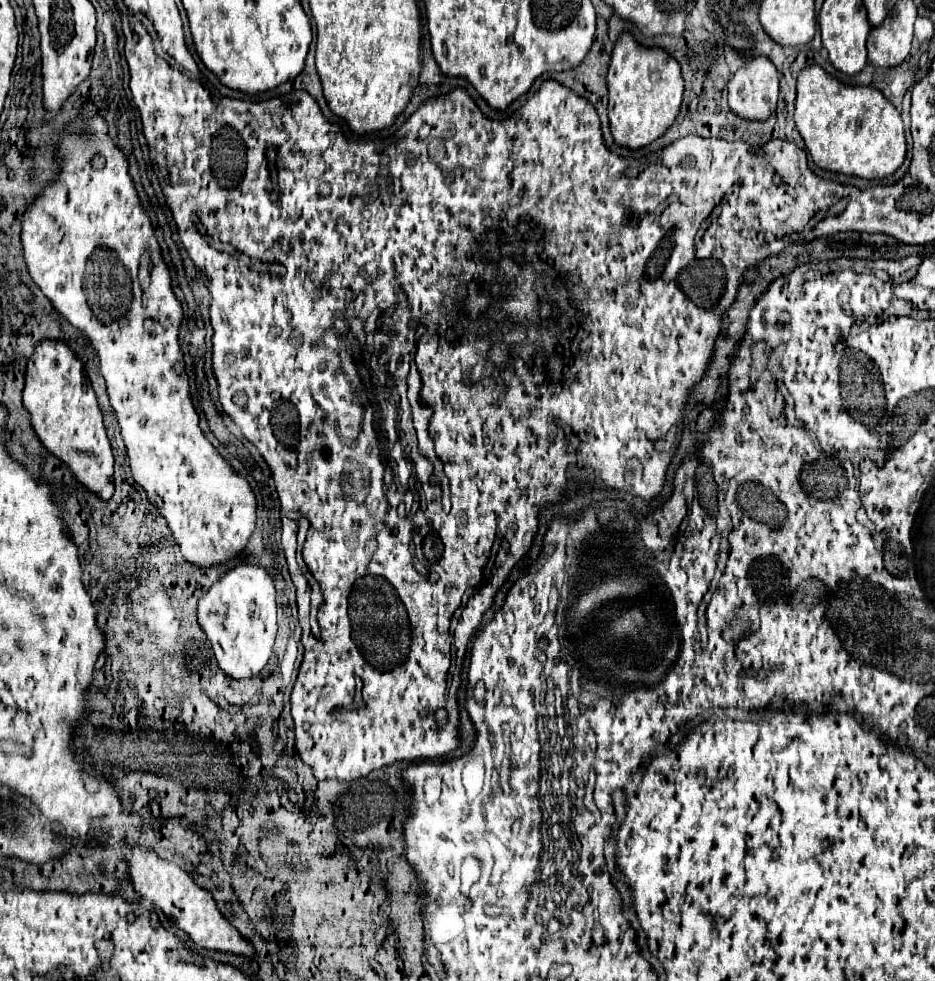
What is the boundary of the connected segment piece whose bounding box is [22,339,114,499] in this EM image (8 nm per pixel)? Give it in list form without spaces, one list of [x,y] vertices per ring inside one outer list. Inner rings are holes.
[[[44,339],[34,347],[34,353],[26,365],[22,403],[30,413],[32,425],[44,447],[62,463],[66,463],[76,479],[84,483],[84,487],[102,499],[110,499],[114,491],[114,457],[104,429],[102,411],[98,407],[92,383],[84,371],[82,359],[78,359],[64,341]]]

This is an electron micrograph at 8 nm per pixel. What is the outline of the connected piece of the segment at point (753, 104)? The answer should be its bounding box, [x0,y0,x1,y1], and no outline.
[728,57,778,121]

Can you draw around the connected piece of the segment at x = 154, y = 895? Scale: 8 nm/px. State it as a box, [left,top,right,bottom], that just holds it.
[128,845,256,959]

